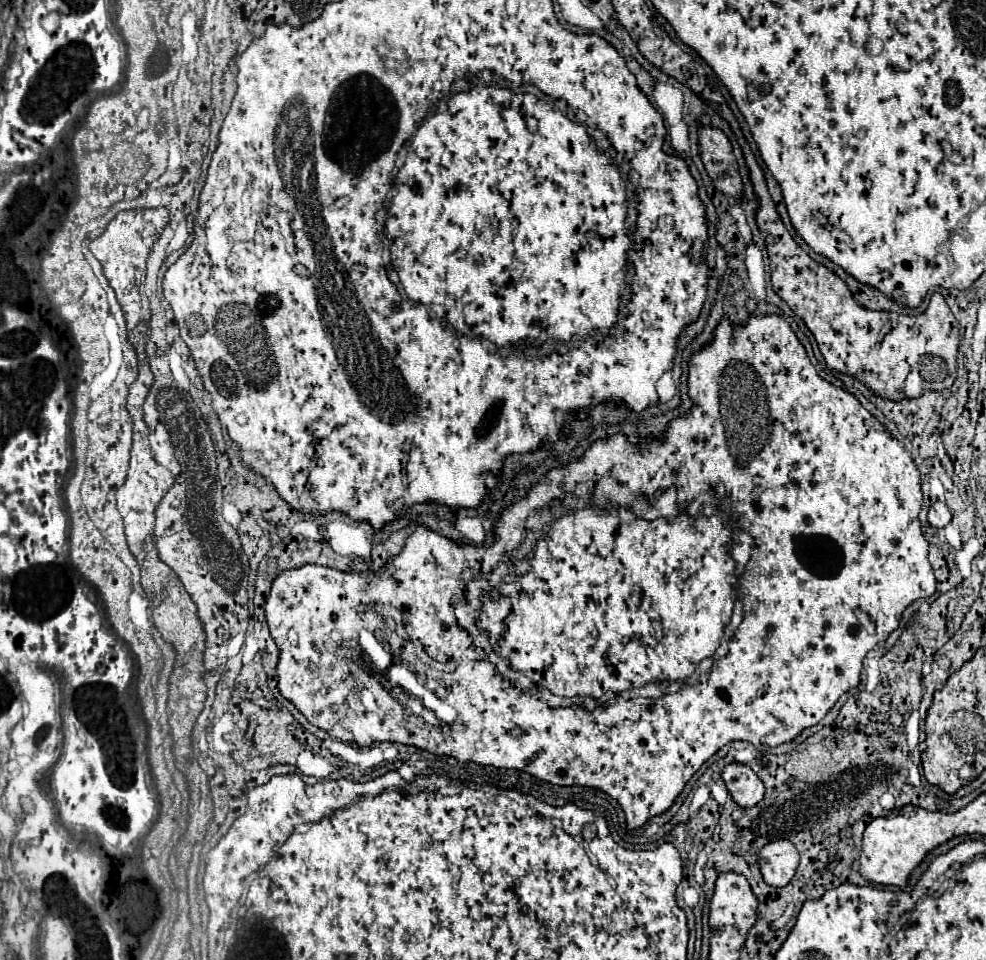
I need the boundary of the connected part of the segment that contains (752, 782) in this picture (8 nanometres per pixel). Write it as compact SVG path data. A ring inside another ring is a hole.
M731 762L725 766L721 776L733 800L743 808L755 806L765 794L763 782L757 778L757 774L747 764Z

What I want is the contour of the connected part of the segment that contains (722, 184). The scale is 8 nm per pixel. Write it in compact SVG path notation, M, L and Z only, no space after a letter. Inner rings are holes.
M701 126L699 144L701 144L701 158L705 164L705 170L711 176L713 184L725 196L739 200L743 194L743 182L741 182L739 166L727 136L719 128Z

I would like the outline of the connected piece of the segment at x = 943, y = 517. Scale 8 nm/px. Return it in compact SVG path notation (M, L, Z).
M935 502L929 508L929 524L937 526L937 528L943 528L949 522L951 522L951 510L945 506L945 502Z

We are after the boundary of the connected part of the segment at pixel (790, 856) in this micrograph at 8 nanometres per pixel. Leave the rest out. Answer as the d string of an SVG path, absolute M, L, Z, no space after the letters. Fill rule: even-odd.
M775 840L763 846L759 866L769 886L785 886L793 878L799 864L799 852L789 840Z

